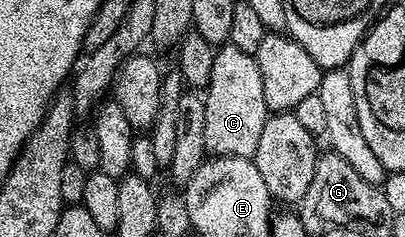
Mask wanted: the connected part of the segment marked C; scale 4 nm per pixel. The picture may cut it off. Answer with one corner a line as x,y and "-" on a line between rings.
233,45
223,46
214,56
214,69
204,102
204,141
207,152
214,157
253,157
262,140
268,118
268,108
264,101
264,77
260,75
257,58
251,52
241,51

